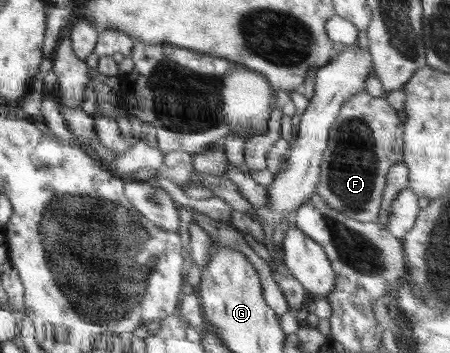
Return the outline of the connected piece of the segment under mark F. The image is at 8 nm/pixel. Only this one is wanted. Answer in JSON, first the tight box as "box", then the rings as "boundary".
{"box":[315,90,403,222],"boundary":[[[366,90],[354,93],[350,95],[341,106],[339,110],[339,115],[337,119],[334,121],[334,124],[330,127],[329,132],[329,143],[327,144],[326,150],[324,151],[322,160],[321,160],[321,171],[320,178],[315,188],[315,193],[318,196],[321,196],[326,202],[327,205],[330,205],[330,208],[333,208],[335,211],[341,212],[344,216],[348,215],[350,218],[354,218],[354,220],[359,220],[362,222],[370,222],[374,221],[379,217],[379,212],[381,211],[381,202],[383,197],[383,190],[387,183],[387,174],[389,168],[396,164],[397,162],[403,162],[403,122],[396,115],[397,111],[395,111],[384,96],[371,96],[367,93]]]}

